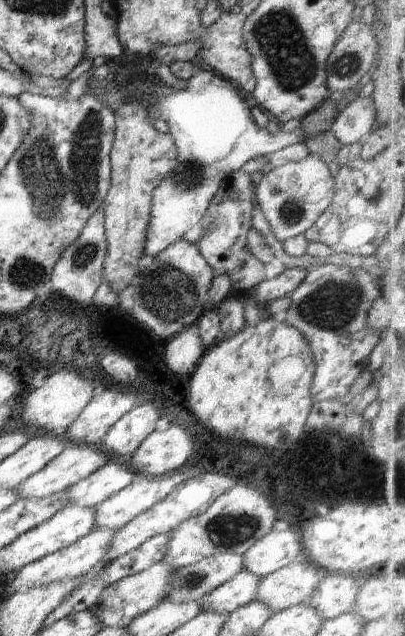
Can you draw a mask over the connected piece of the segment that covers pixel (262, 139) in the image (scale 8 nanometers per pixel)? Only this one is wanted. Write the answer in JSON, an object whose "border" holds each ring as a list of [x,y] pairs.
{"border":[[[198,69],[198,72],[185,83],[185,87],[167,87],[165,83],[162,84],[161,87],[157,87],[157,91],[152,92],[151,97],[146,94],[145,97],[151,99],[149,108],[154,107],[157,115],[168,123],[178,151],[178,165],[168,176],[164,177],[161,183],[158,183],[152,195],[152,210],[144,245],[144,254],[151,257],[155,257],[177,240],[181,240],[181,237],[191,227],[201,223],[211,205],[212,197],[217,193],[221,180],[225,176],[241,169],[249,159],[255,159],[296,144],[302,134],[300,128],[291,133],[281,131],[277,135],[271,135],[265,128],[259,129],[245,102],[244,93],[229,80],[222,79],[212,72]]]}

